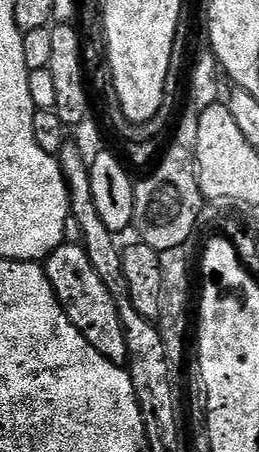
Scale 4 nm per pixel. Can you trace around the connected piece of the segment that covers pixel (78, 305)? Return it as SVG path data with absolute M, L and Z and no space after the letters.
M62 242L54 252L50 252L43 261L43 267L51 286L55 290L55 298L59 298L59 306L63 306L63 314L71 318L71 326L95 346L103 358L124 365L127 358L127 342L123 339L123 322L119 322L119 310L115 306L115 298L111 298L107 286L91 266L91 258L87 258L87 250L80 243Z

